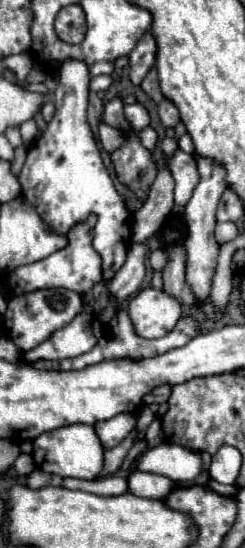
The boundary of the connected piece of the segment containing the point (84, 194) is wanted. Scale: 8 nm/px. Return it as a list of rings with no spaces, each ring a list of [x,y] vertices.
[[[65,59],[65,63],[61,63],[59,87],[53,93],[55,117],[43,135],[29,147],[27,161],[19,173],[19,183],[23,187],[23,195],[37,207],[41,219],[55,233],[65,235],[75,223],[85,221],[89,213],[99,217],[93,229],[93,249],[103,259],[105,279],[111,279],[125,263],[131,229],[129,211],[113,187],[87,121],[89,81],[89,65],[83,59]]]

